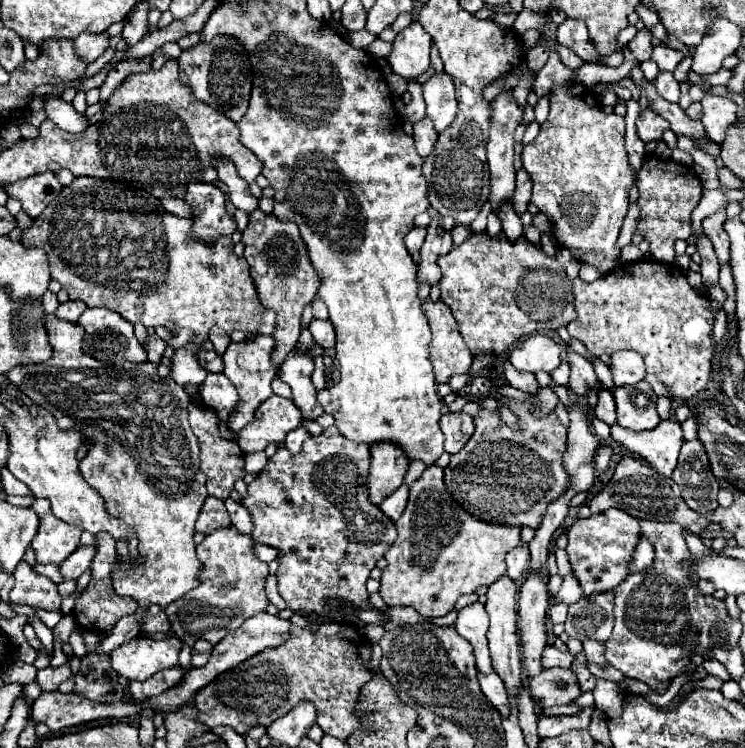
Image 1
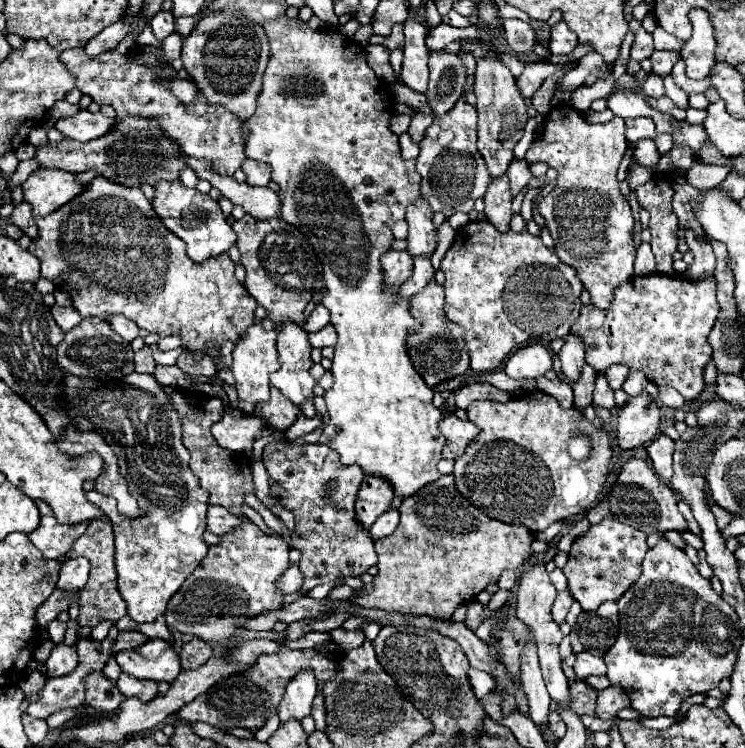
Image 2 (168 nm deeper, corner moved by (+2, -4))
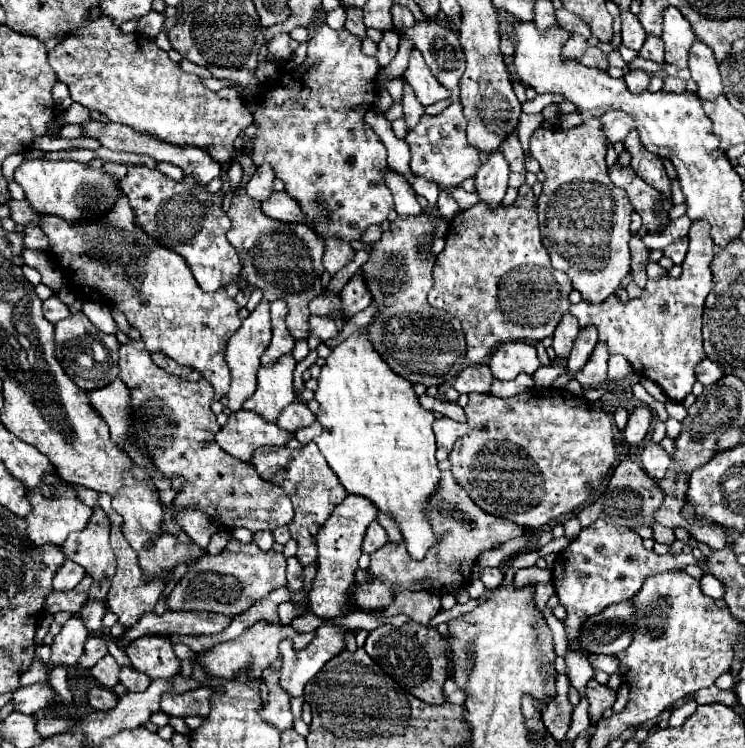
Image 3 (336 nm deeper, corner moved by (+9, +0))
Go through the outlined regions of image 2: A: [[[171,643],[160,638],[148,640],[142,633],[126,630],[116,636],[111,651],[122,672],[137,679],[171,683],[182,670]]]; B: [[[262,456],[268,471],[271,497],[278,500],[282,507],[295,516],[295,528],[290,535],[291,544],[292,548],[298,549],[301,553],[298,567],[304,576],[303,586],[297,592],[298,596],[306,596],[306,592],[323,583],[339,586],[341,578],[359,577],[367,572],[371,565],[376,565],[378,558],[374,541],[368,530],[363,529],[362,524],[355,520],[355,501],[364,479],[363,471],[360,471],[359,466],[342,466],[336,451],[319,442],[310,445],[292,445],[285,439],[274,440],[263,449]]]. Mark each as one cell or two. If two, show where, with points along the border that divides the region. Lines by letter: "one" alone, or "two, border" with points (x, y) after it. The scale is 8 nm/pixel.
A: two, border (148, 640), (133, 648), (121, 650), (113, 654)
B: one

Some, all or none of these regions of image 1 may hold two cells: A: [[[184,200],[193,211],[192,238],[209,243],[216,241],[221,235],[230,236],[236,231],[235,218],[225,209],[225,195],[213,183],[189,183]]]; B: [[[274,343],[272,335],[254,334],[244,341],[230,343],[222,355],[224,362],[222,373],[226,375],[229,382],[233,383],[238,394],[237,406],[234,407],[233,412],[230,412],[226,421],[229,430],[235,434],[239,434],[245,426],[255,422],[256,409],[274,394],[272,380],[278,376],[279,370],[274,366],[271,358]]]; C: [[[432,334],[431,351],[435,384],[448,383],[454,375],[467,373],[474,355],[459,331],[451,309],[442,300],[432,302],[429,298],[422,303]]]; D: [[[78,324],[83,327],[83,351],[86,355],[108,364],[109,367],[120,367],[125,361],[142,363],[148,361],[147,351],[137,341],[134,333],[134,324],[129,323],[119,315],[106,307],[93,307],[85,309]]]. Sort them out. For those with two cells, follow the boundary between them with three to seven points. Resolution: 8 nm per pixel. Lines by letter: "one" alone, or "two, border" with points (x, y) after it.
A: one
B: one
C: one
D: one

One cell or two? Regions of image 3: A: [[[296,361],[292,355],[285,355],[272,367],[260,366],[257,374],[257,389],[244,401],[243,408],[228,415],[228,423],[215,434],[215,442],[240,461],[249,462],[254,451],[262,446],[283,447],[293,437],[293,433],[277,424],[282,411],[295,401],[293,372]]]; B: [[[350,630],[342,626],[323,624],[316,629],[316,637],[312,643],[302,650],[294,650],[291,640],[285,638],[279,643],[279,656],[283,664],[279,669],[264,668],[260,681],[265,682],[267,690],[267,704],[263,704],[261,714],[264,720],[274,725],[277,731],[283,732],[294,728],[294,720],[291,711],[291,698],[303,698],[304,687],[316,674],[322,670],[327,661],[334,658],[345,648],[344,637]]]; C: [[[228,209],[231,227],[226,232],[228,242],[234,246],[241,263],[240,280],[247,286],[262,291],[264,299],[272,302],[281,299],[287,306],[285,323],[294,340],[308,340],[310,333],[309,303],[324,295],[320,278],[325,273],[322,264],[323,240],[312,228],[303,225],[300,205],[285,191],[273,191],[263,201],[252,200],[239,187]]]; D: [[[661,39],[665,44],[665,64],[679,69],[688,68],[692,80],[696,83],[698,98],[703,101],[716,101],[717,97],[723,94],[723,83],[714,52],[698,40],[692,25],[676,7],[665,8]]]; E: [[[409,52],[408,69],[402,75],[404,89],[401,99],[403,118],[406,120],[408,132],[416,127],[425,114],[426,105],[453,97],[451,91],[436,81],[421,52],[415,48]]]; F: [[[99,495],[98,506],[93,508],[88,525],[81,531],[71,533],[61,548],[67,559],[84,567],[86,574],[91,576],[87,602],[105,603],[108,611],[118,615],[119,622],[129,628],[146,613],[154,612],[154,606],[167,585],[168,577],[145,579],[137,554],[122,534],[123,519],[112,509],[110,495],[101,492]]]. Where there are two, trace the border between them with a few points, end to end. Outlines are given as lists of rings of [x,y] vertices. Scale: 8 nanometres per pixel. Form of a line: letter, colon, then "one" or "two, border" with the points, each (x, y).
A: two, border (243, 408), (248, 408), (267, 421), (276, 423)
B: two, border (278, 669), (278, 683), (291, 697)
C: two, border (260, 202), (260, 209), (267, 216), (285, 222), (302, 224)
D: two, border (697, 39), (688, 51), (688, 67)
E: two, border (404, 82), (412, 89), (417, 99), (424, 106)
F: two, border (98, 506), (110, 523), (108, 542), (116, 562), (106, 595), (106, 604)

